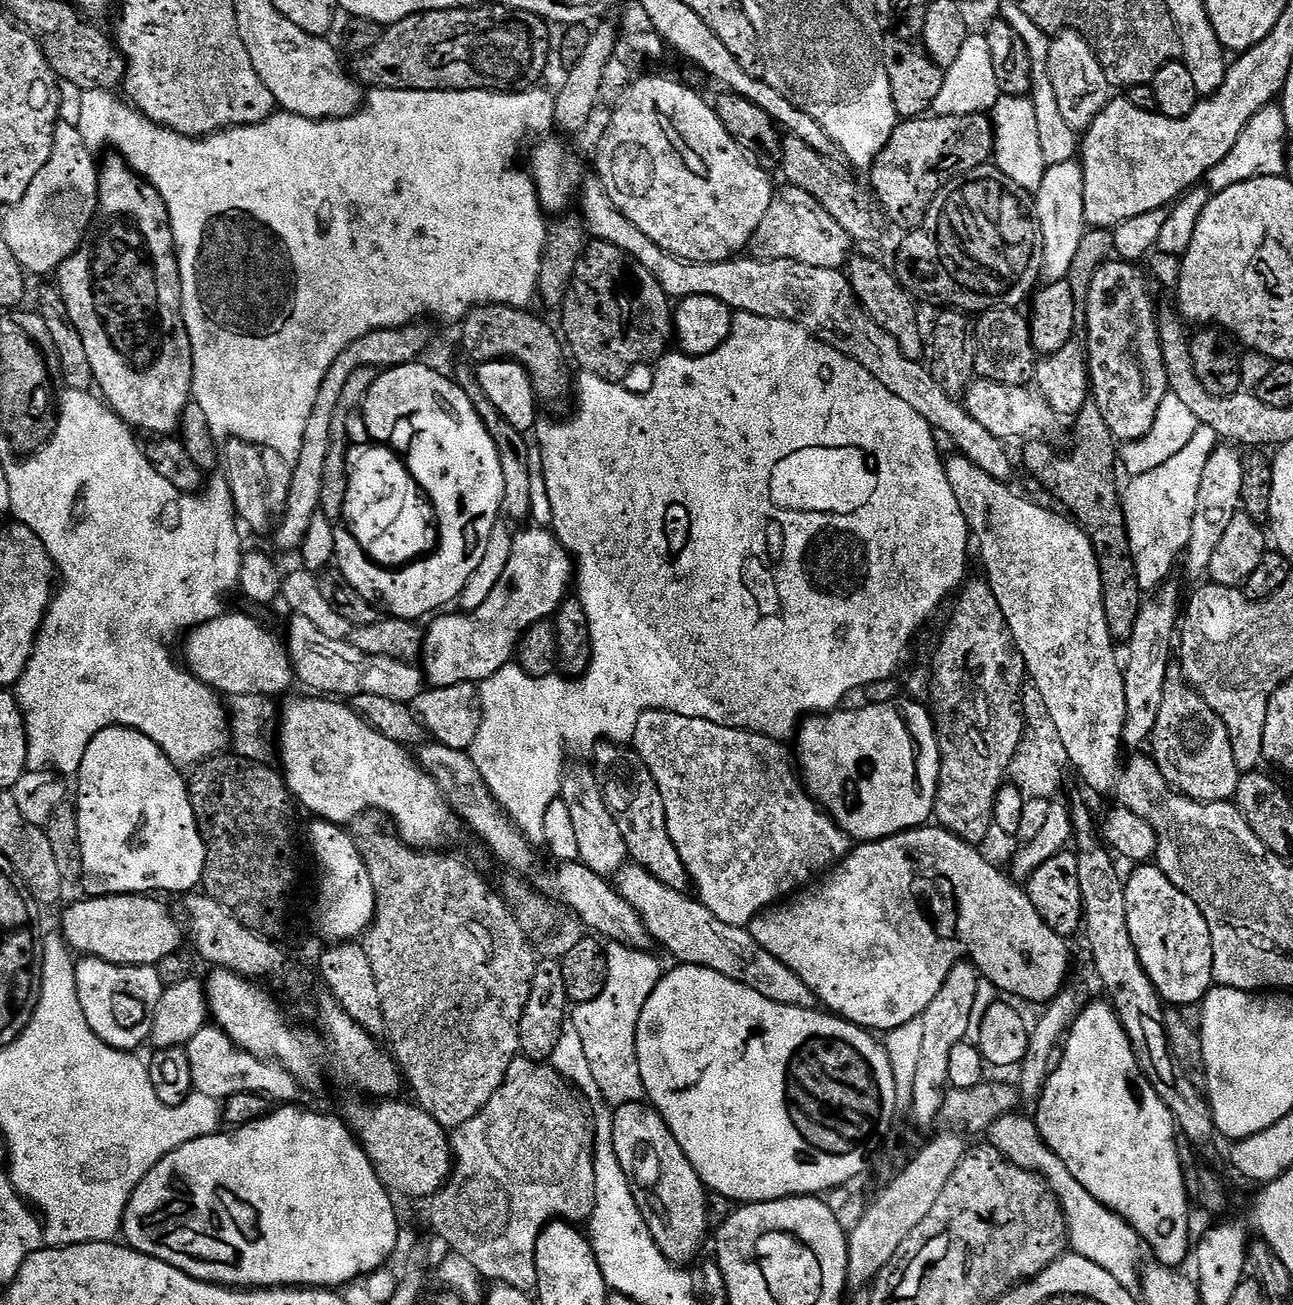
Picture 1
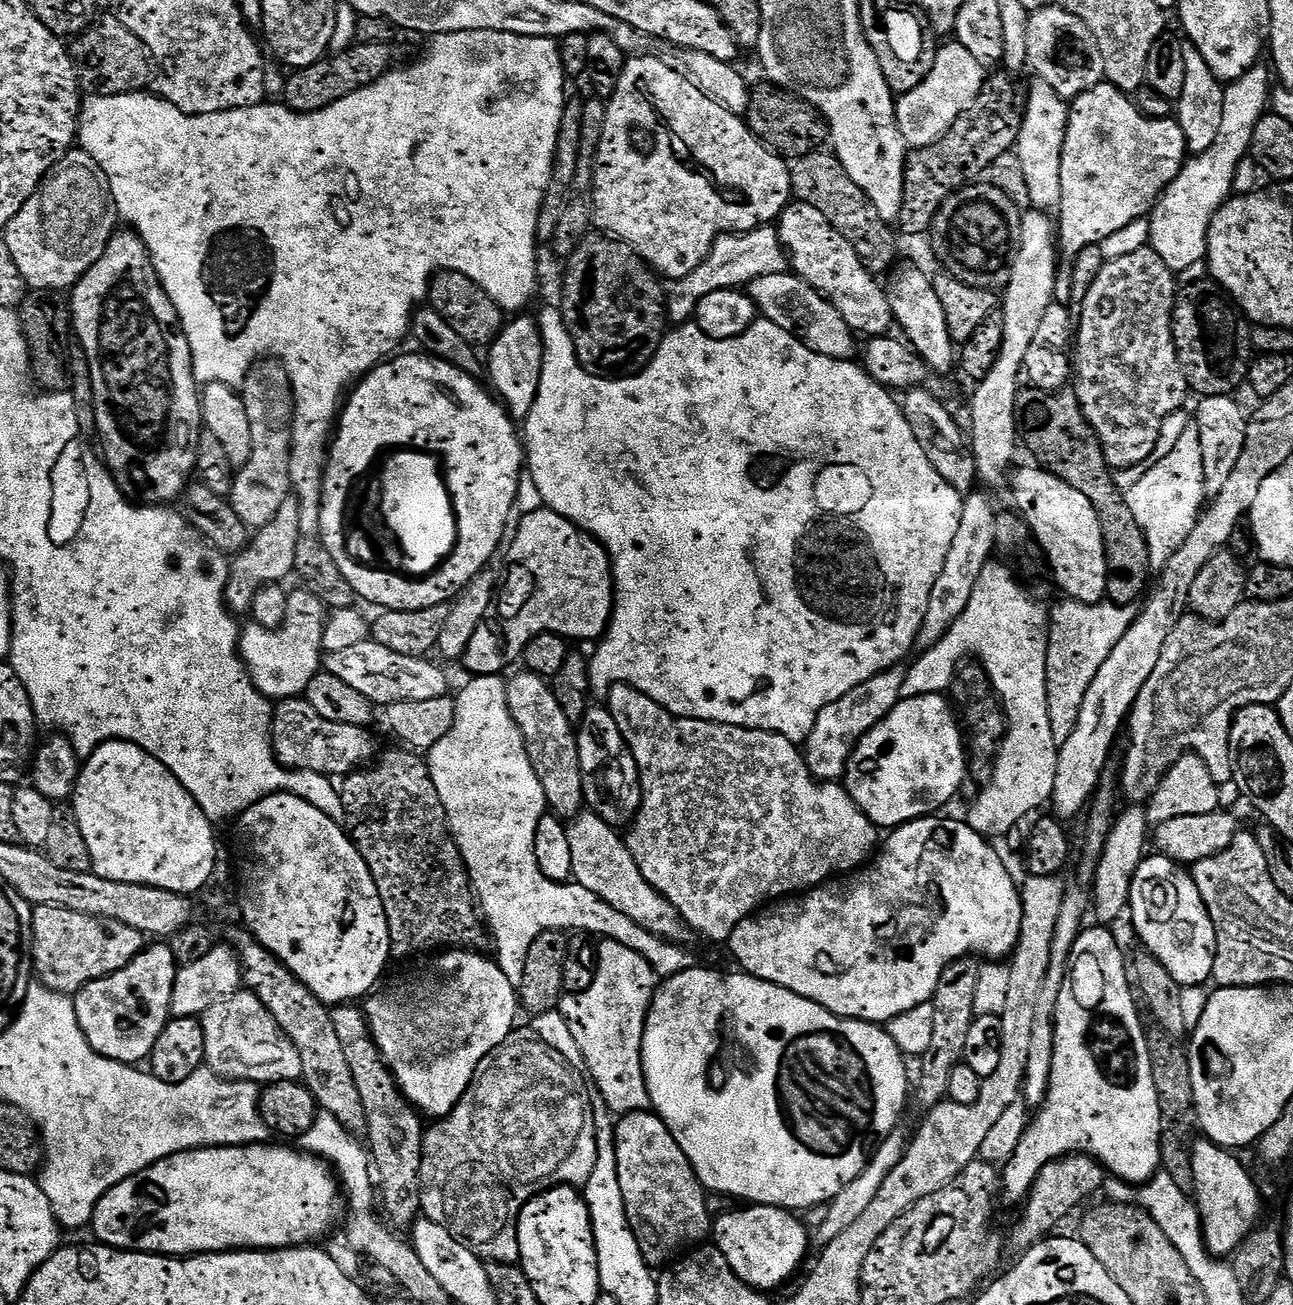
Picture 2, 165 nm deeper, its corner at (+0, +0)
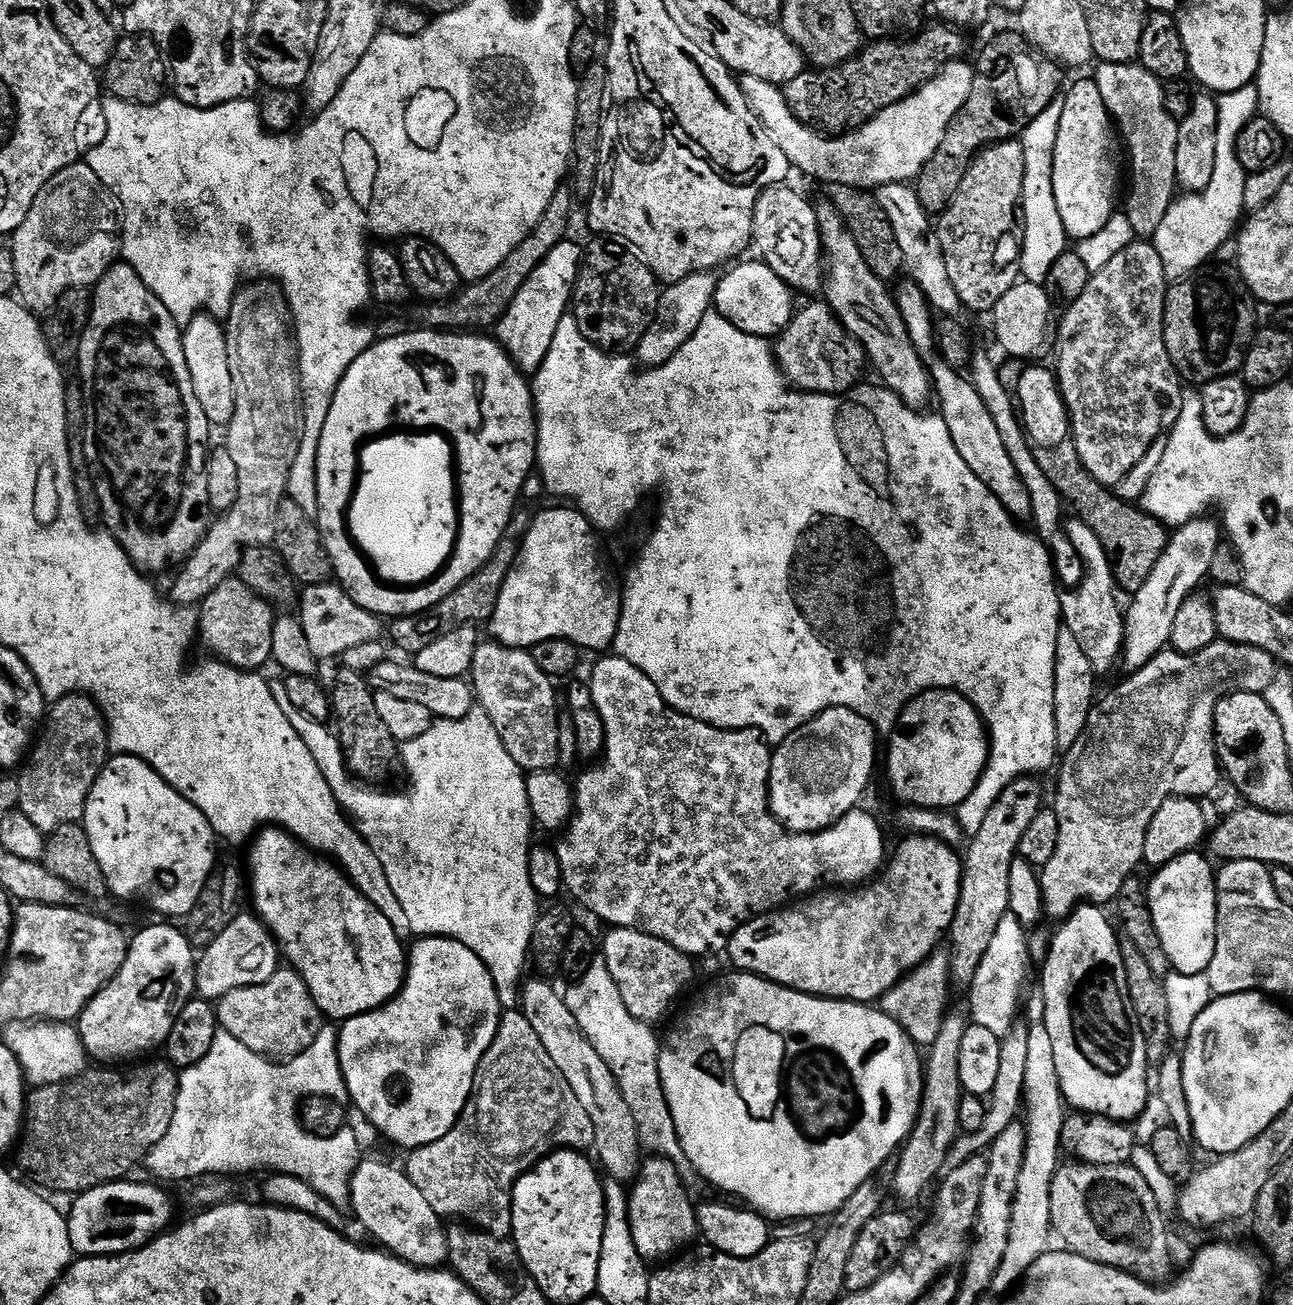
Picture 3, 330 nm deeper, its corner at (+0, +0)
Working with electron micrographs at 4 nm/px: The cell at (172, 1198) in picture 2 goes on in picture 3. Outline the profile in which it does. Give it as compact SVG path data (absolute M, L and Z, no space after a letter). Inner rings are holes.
M125 1178L79 1193L66 1218L73 1251L81 1257L123 1255L163 1233L173 1223L172 1200L159 1183L151 1183L139 1184L136 1178Z

